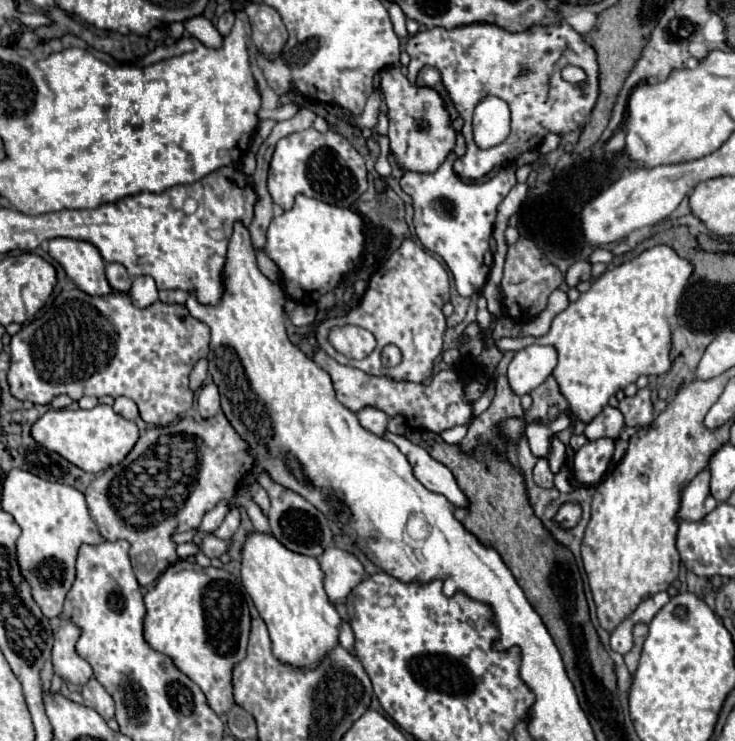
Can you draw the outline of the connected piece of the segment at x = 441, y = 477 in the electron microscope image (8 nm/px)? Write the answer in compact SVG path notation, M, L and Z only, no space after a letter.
M385 434L387 440L391 440L409 460L409 464L413 466L413 472L417 476L417 480L429 488L431 492L443 494L455 508L467 508L467 496L461 492L461 488L457 486L451 470L447 466L443 466L441 462L437 462L435 458L431 458L431 454L423 448L417 446L413 442L409 442L405 436L399 434Z

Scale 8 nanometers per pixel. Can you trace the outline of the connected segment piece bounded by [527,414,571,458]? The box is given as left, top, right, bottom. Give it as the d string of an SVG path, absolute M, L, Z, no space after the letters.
M565 414L559 420L551 422L551 424L535 424L527 428L527 440L531 446L531 454L535 458L543 458L549 454L549 436L553 432L559 432L563 428L567 428L571 424L571 418Z

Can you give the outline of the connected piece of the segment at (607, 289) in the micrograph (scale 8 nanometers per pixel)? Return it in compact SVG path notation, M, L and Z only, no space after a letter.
M653 246L639 254L637 258L615 266L593 280L591 288L579 296L577 302L571 302L563 312L559 312L551 330L535 338L533 342L543 346L553 346L557 350L559 362L553 370L559 392L565 396L569 404L569 414L583 424L589 424L601 410L609 404L609 398L635 382L641 374L659 376L671 368L669 346L671 346L671 330L669 320L675 316L679 298L683 288L691 276L691 264L679 258L669 246Z

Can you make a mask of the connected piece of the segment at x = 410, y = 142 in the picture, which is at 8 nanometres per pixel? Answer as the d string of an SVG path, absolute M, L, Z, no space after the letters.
M399 64L381 70L379 90L387 102L389 116L389 140L391 152L397 158L401 170L437 170L447 158L447 154L455 148L455 130L451 128L451 118L443 108L441 96L431 88L419 88L409 84L409 80L401 74Z

